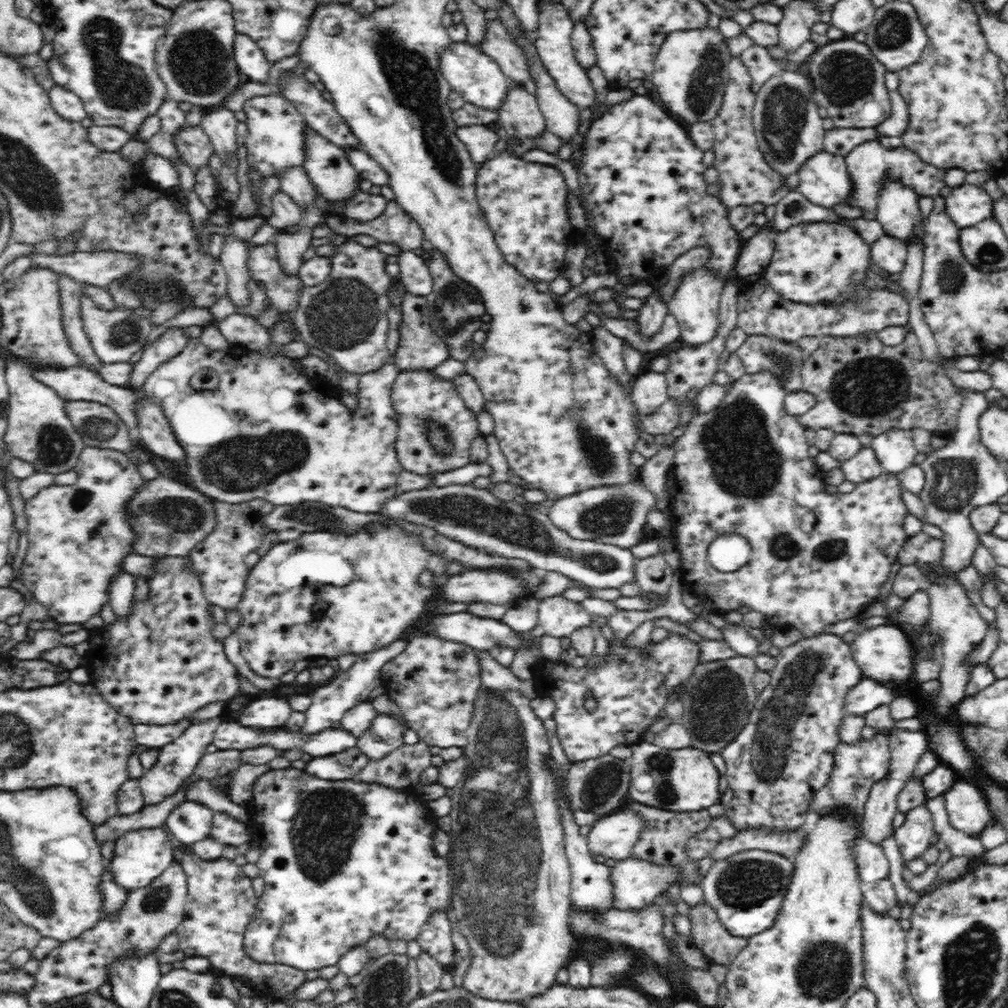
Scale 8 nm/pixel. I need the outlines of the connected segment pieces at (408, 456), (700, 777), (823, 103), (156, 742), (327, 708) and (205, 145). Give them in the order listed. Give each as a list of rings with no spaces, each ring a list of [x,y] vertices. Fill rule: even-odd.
[[[427,368],[402,369],[399,371],[398,378],[396,378],[393,384],[393,392],[390,392],[390,399],[393,400],[394,409],[396,409],[396,419],[398,419],[398,436],[396,440],[396,452],[398,455],[398,461],[400,461],[403,470],[407,470],[420,475],[434,475],[438,472],[446,472],[447,470],[454,470],[456,468],[460,468],[461,466],[466,466],[466,464],[472,463],[470,462],[470,444],[472,444],[472,440],[474,440],[474,438],[479,436],[478,421],[476,420],[477,415],[474,414],[465,405],[462,396],[460,396],[460,393],[458,393],[457,391],[457,385],[454,384],[453,380],[442,379],[441,376],[434,375],[434,372],[430,371],[430,369]],[[426,426],[434,426],[446,429],[446,431],[448,431],[448,434],[446,435],[450,436],[450,440],[452,440],[452,445],[454,445],[454,450],[452,450],[450,454],[446,454],[446,456],[444,456],[443,454],[439,454],[439,452],[437,451],[434,451],[433,444],[431,444],[429,440],[430,427]]]
[[[649,737],[631,746],[633,752],[630,768],[629,799],[670,811],[706,809],[718,802],[719,772],[706,751],[696,747],[665,749],[654,744]]]
[[[852,37],[841,38],[838,41],[824,43],[809,56],[809,77],[813,81],[813,98],[818,107],[828,111],[828,117],[836,128],[877,128],[890,116],[891,101],[886,89],[886,70],[875,59],[874,54],[864,42],[855,41]]]
[[[188,718],[179,720],[177,724],[135,724],[133,731],[135,732],[134,740],[137,744],[146,745],[148,748],[159,749],[172,742],[181,735],[188,725],[192,724]]]
[[[398,640],[388,646],[356,655],[356,661],[348,670],[337,672],[334,677],[325,683],[326,686],[324,684],[318,685],[311,696],[312,704],[305,711],[306,720],[299,732],[304,736],[318,734],[321,730],[330,728],[334,722],[340,721],[342,716],[354,706],[369,701],[370,693],[380,686],[379,672],[382,665],[386,664],[392,657],[398,656],[398,653],[401,653],[405,648],[406,644],[402,640]]]
[[[183,126],[172,138],[172,143],[178,149],[179,156],[188,166],[195,169],[207,163],[215,152],[210,138],[201,126]]]

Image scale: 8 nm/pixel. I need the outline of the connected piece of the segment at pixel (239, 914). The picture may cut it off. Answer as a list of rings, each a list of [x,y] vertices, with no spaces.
[[[177,847],[173,848],[171,854],[187,876],[185,916],[174,932],[180,941],[179,950],[186,957],[206,957],[211,964],[211,971],[247,981],[261,997],[270,992],[272,997],[290,998],[290,994],[304,984],[302,969],[292,965],[258,962],[250,958],[243,947],[243,932],[259,904],[252,879],[244,875],[241,866],[224,857],[204,860],[196,852],[186,853]]]

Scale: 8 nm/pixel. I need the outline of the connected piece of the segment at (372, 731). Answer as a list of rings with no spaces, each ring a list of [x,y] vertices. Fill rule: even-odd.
[[[378,714],[370,728],[357,737],[357,746],[369,760],[380,760],[404,746],[402,736],[408,728],[403,718]]]

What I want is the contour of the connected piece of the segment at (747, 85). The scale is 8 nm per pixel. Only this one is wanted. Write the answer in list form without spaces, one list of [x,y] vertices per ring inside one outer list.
[[[732,57],[722,108],[718,116],[709,123],[715,133],[715,160],[712,165],[719,172],[716,183],[721,186],[720,196],[727,210],[732,210],[734,206],[751,206],[756,202],[764,206],[777,205],[792,188],[792,183],[788,185],[788,181],[784,181],[784,177],[765,162],[762,151],[759,150],[752,119],[756,104],[756,94],[751,90],[752,82],[752,77],[740,57]]]

